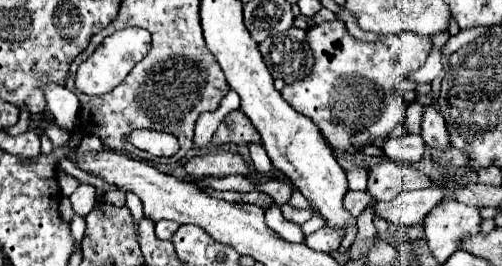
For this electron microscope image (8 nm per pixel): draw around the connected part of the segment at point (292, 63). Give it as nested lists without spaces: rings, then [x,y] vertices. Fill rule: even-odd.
[[[290,27],[278,37],[268,37],[258,47],[274,79],[294,83],[306,79],[312,73],[314,55],[306,41],[304,29]]]

